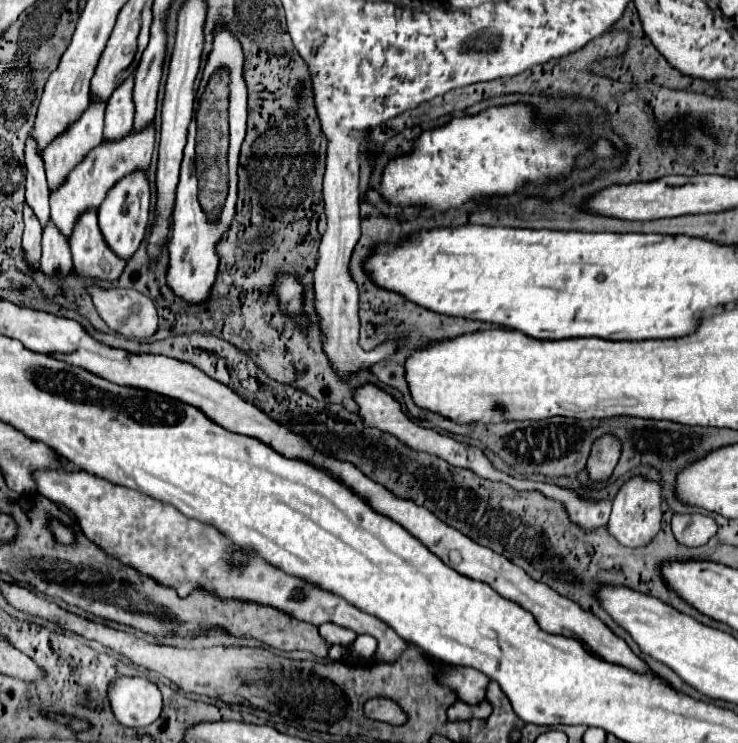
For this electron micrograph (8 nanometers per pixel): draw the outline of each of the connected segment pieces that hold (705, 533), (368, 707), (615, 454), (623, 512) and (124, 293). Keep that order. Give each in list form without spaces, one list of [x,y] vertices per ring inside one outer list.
[[[674,514],[672,516],[672,532],[680,544],[686,546],[702,546],[716,534],[716,522],[704,514]]]
[[[372,698],[370,702],[364,704],[364,712],[368,718],[382,720],[382,722],[392,722],[392,724],[406,722],[406,714],[402,712],[402,708],[388,698]]]
[[[612,434],[600,436],[592,444],[592,452],[588,458],[586,468],[588,468],[590,476],[596,480],[608,478],[620,460],[620,452],[622,452],[622,442],[618,436],[612,436]]]
[[[632,476],[628,482],[620,486],[614,498],[608,530],[616,540],[620,540],[620,544],[638,548],[648,544],[656,536],[656,532],[660,530],[660,520],[662,520],[662,486],[644,476]]]
[[[88,286],[88,294],[102,320],[126,338],[146,340],[156,332],[158,314],[154,302],[136,290]]]

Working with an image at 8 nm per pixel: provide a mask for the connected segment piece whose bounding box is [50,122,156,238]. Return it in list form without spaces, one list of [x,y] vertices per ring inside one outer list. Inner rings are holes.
[[[150,122],[140,130],[132,128],[124,138],[100,142],[92,152],[88,152],[82,158],[80,164],[74,166],[74,170],[66,176],[66,180],[56,190],[50,192],[50,210],[52,210],[50,214],[54,224],[60,228],[60,232],[64,232],[64,236],[70,238],[72,226],[82,212],[86,212],[92,206],[98,208],[98,204],[104,200],[104,192],[108,192],[108,188],[112,188],[116,180],[120,180],[128,172],[134,172],[136,168],[150,166],[150,158],[154,152],[154,136],[156,136],[156,126],[154,122]]]

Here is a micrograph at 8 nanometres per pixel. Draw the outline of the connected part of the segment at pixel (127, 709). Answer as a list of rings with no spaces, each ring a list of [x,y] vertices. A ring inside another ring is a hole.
[[[120,678],[110,688],[114,716],[124,726],[146,726],[160,716],[162,696],[148,678]]]

